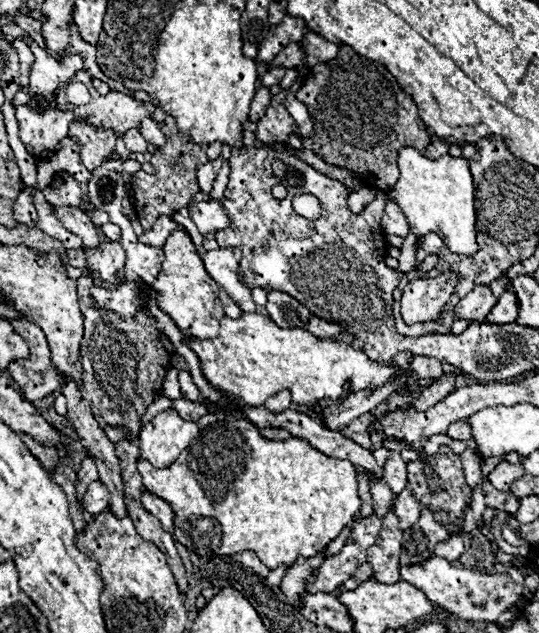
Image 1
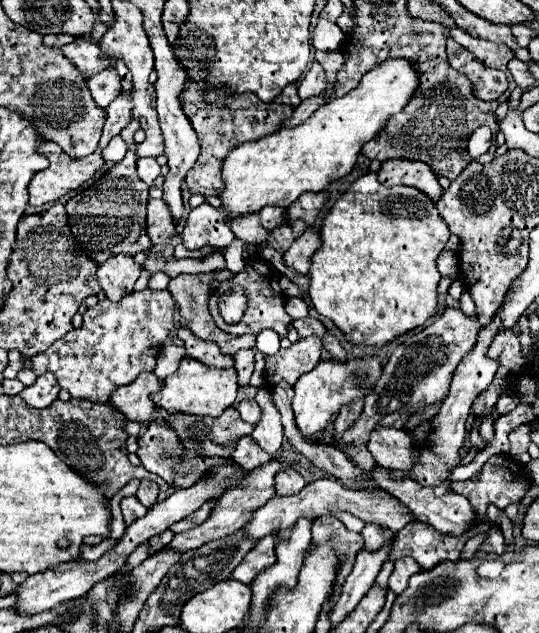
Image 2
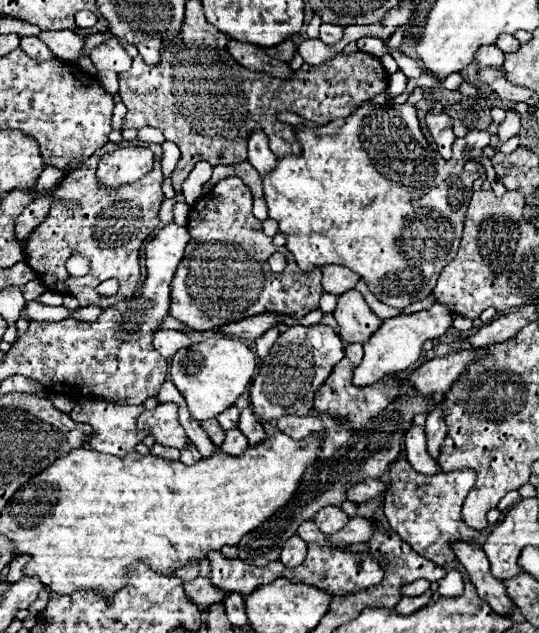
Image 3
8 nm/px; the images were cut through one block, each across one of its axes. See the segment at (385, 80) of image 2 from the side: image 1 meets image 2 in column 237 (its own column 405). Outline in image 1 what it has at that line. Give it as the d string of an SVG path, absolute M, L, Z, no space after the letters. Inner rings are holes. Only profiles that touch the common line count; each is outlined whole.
M406 146L398 152L398 186L390 192L394 202L406 214L410 232L424 236L436 232L446 246L460 256L472 256L478 252L476 242L476 210L474 210L474 180L468 168L468 160L450 158L448 154L438 160L428 160L418 150Z

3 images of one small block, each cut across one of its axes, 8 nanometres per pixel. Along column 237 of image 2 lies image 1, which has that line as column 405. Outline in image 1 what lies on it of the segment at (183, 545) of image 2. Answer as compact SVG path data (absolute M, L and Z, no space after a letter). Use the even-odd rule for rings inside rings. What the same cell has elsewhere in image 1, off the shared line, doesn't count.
M406 486L406 490L402 490L402 494L396 496L396 504L394 504L392 512L398 516L400 528L406 530L406 528L414 526L414 522L418 522L420 512L422 512L422 504L414 498L412 490Z

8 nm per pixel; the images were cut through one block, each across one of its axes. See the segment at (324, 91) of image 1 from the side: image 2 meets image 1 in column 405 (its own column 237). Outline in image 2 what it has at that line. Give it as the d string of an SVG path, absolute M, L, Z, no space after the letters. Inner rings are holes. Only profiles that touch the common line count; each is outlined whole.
M186 78L184 90L180 94L182 110L188 116L192 128L196 130L200 138L202 152L194 164L194 168L186 174L186 186L192 194L204 194L204 196L218 196L224 190L224 180L222 180L222 164L226 156L238 148L244 142L250 140L260 140L276 130L282 128L284 120L292 116L294 106L288 104L278 104L278 102L262 102L256 94L244 92L236 94L230 92L228 88L220 90L206 90L204 80L190 80Z

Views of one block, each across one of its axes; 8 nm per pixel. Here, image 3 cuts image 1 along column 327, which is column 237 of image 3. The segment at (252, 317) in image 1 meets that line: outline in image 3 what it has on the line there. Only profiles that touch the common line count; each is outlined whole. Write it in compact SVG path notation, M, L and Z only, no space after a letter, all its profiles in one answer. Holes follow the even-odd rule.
M210 338L200 344L180 348L170 360L170 380L186 398L194 420L216 418L220 412L234 406L234 402L248 390L256 370L256 354L238 340Z

